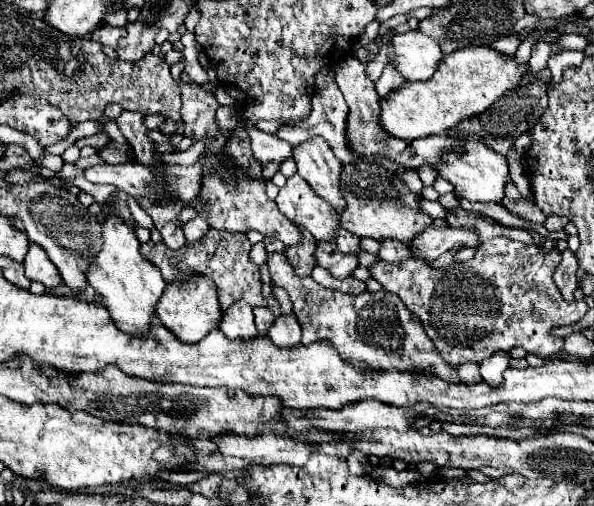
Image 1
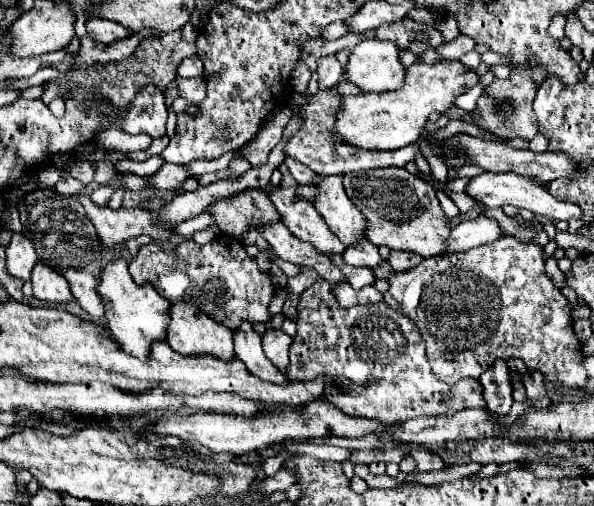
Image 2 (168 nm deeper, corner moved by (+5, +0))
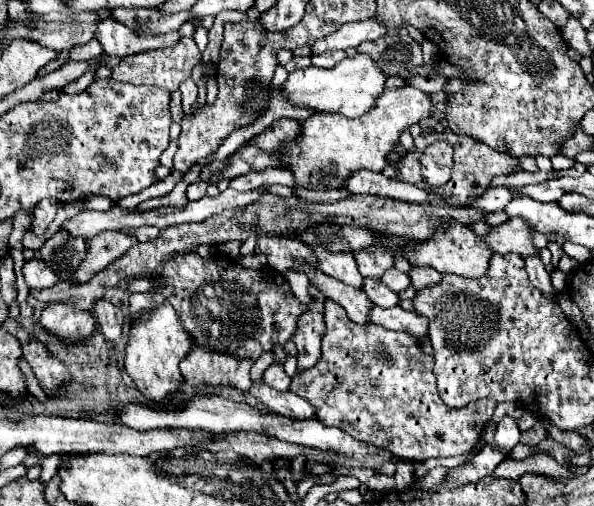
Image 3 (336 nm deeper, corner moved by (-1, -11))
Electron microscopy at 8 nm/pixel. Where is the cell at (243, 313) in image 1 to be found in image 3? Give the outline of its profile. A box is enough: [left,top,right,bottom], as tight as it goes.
[250,380,316,418]

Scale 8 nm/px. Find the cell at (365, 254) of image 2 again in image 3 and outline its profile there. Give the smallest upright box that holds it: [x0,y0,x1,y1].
[382,268,410,292]

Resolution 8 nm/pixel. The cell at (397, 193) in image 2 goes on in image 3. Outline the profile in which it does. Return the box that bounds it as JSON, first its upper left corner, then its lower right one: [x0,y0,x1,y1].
[400,220,492,278]

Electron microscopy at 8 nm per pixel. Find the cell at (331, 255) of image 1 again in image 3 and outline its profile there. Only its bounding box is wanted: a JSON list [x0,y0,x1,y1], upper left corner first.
[362,278,398,308]

